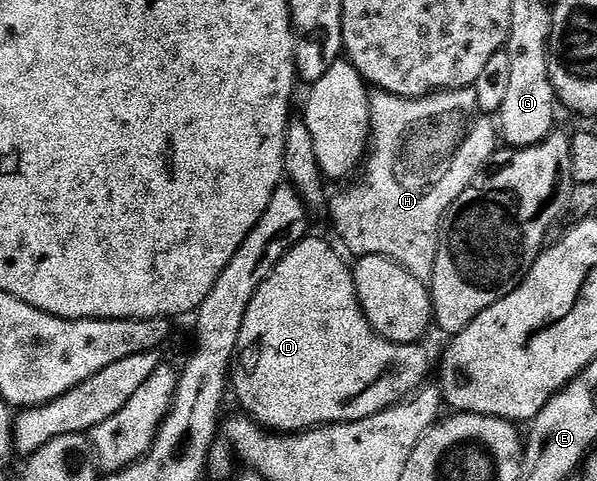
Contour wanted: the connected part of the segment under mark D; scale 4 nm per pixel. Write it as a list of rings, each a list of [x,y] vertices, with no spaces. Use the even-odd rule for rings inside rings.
[[[307,237],[301,239],[296,246],[286,254],[272,269],[272,273],[256,289],[252,301],[248,305],[248,313],[244,313],[244,325],[240,325],[240,341],[236,341],[232,370],[228,376],[232,384],[232,395],[238,398],[245,414],[255,423],[275,433],[297,433],[321,427],[327,423],[351,423],[360,421],[364,417],[380,414],[384,409],[402,402],[403,399],[414,394],[419,387],[427,382],[426,374],[430,371],[430,359],[422,345],[413,343],[393,343],[380,337],[372,329],[368,317],[362,312],[360,301],[356,297],[353,270],[325,243],[322,239]]]

